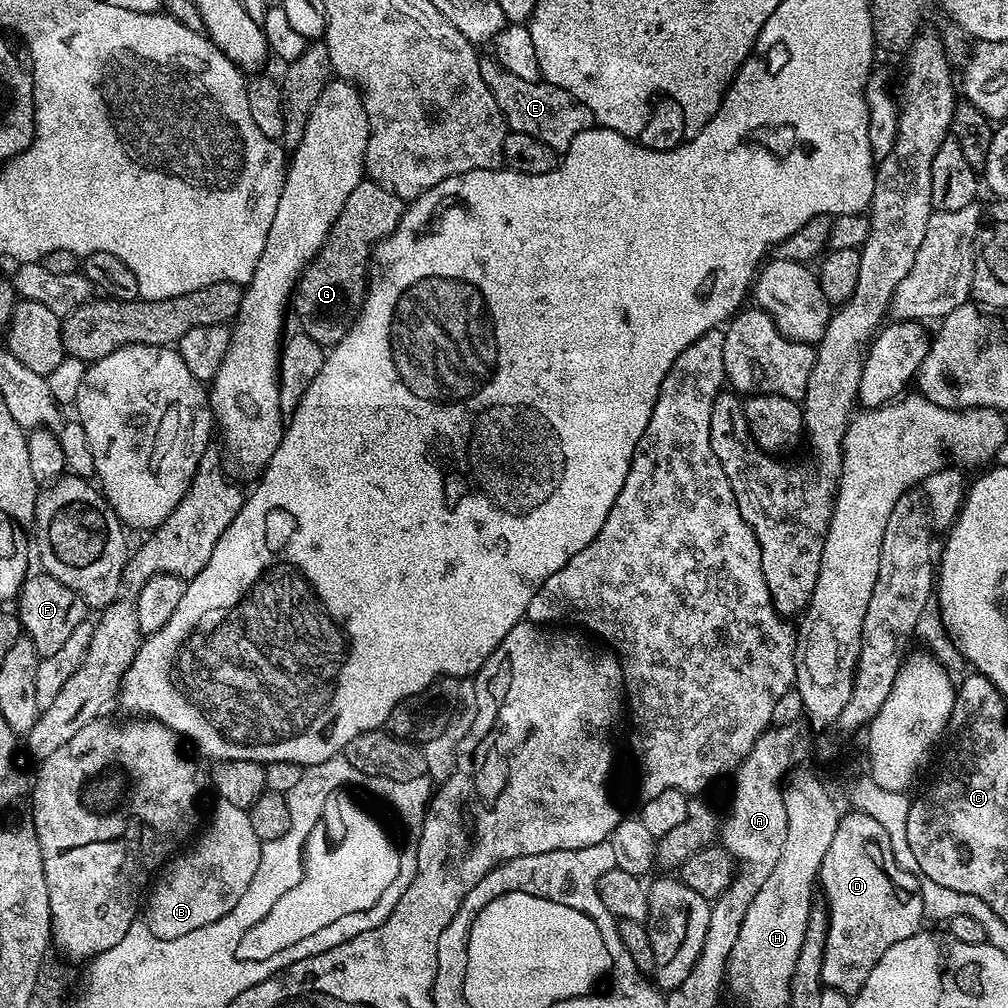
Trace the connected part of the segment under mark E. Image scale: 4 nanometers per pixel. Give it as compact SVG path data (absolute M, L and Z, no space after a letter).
M486 54L480 56L480 73L482 82L490 86L490 94L494 94L494 102L498 102L504 123L511 131L534 134L534 138L546 142L546 146L567 150L578 134L593 127L591 110L579 98L565 96L561 88L547 82L531 84L522 78L514 78L514 74L510 74L495 58Z

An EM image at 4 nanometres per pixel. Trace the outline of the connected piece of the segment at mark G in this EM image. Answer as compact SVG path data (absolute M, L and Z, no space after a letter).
M365 178L358 186L354 186L354 191L350 194L346 206L342 206L342 214L338 214L324 247L316 258L309 262L308 267L300 276L299 284L294 289L294 312L296 308L297 314L300 315L299 327L310 338L314 338L314 342L334 346L342 342L342 338L346 338L346 334L352 328L352 323L360 314L360 308L364 304L364 295L368 292L372 253L376 245L396 229L396 221L402 218L405 207L405 201L394 199L391 192L387 192L381 184L377 184L371 178Z

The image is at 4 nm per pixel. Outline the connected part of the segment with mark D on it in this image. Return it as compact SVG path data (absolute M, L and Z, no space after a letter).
M848 811L841 815L830 850L826 850L826 858L822 858L818 884L821 889L824 887L824 896L828 899L828 937L822 958L822 982L825 989L833 988L852 998L866 986L870 970L878 966L878 958L882 958L894 942L902 942L902 938L910 938L921 931L923 924L920 923L925 923L926 917L922 910L920 880L915 871L904 869L895 860L890 836L877 819L864 812Z

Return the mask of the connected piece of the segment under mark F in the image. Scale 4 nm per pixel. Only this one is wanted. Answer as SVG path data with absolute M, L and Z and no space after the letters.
M43 570L37 573L37 576L36 573L29 575L20 587L18 615L23 635L28 636L30 642L34 642L34 650L38 650L43 658L56 653L70 639L70 634L74 634L75 628L89 615L90 609L83 598L70 590L70 586L62 586L58 578Z

